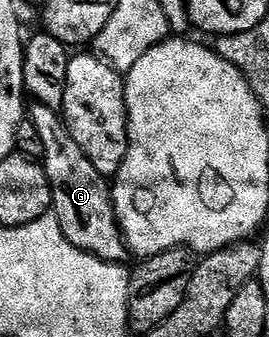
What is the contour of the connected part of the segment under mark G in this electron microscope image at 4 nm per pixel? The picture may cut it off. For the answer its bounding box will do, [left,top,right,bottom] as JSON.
[29,104,129,263]

